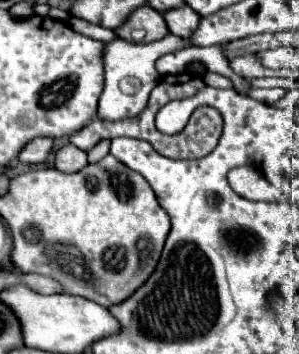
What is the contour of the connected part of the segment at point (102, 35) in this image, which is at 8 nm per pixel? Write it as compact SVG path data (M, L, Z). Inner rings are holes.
M72 17L68 21L68 25L72 27L73 30L76 30L76 32L80 32L80 34L84 34L85 36L94 38L95 40L110 42L118 38L114 30L103 28L83 19Z

